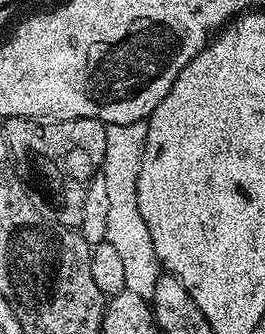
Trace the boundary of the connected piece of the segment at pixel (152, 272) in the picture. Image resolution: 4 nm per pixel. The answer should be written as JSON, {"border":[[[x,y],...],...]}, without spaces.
{"border":[[[147,121],[131,124],[106,125],[107,152],[103,156],[100,174],[107,184],[109,207],[107,236],[105,241],[115,247],[115,252],[123,260],[123,273],[127,275],[125,289],[139,296],[152,299],[163,267],[155,256],[155,244],[151,244],[151,232],[139,212],[139,168],[143,168],[143,152],[147,144]]]}

